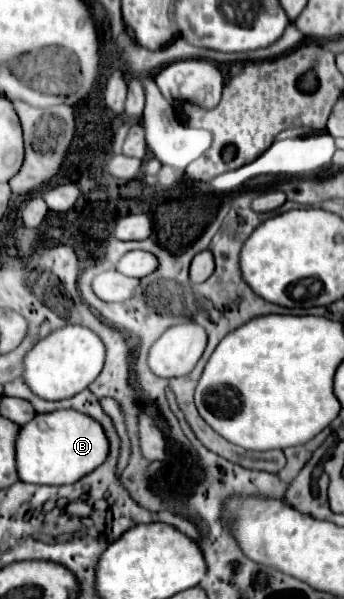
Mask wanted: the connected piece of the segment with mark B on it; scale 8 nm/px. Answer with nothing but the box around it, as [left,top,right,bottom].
[16,410,108,486]

